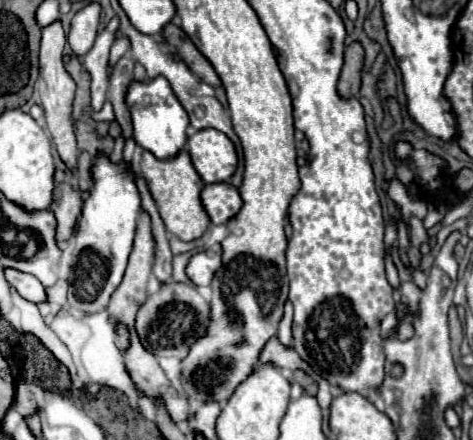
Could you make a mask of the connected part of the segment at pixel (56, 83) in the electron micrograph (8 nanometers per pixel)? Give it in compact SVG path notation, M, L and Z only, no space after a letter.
M54 22L42 30L42 46L40 46L40 76L36 80L36 90L40 92L40 104L44 108L46 126L50 132L50 138L56 146L56 152L60 160L68 166L72 174L76 174L76 160L78 160L78 148L76 148L76 134L72 126L72 100L76 84L70 78L70 74L64 70L62 62L62 50L66 46L66 34L62 30L60 22Z

